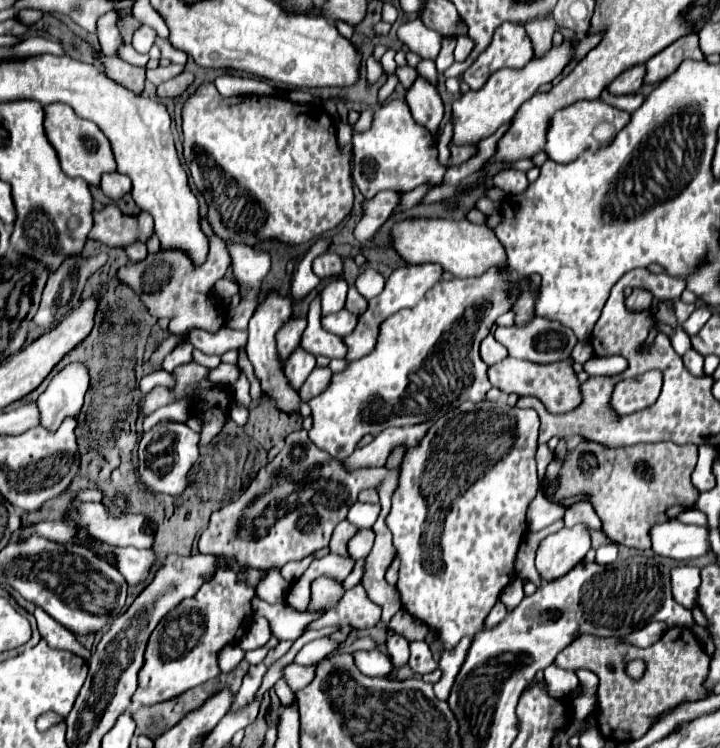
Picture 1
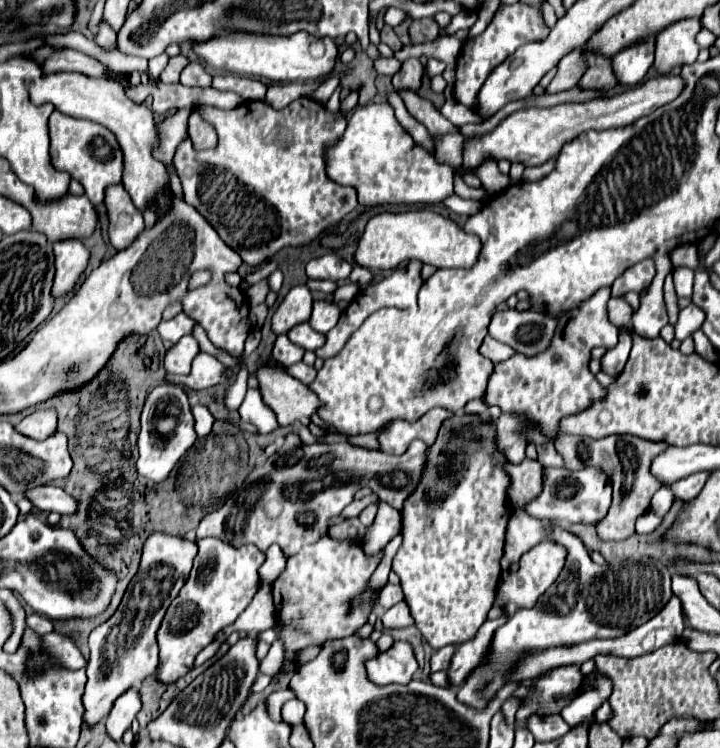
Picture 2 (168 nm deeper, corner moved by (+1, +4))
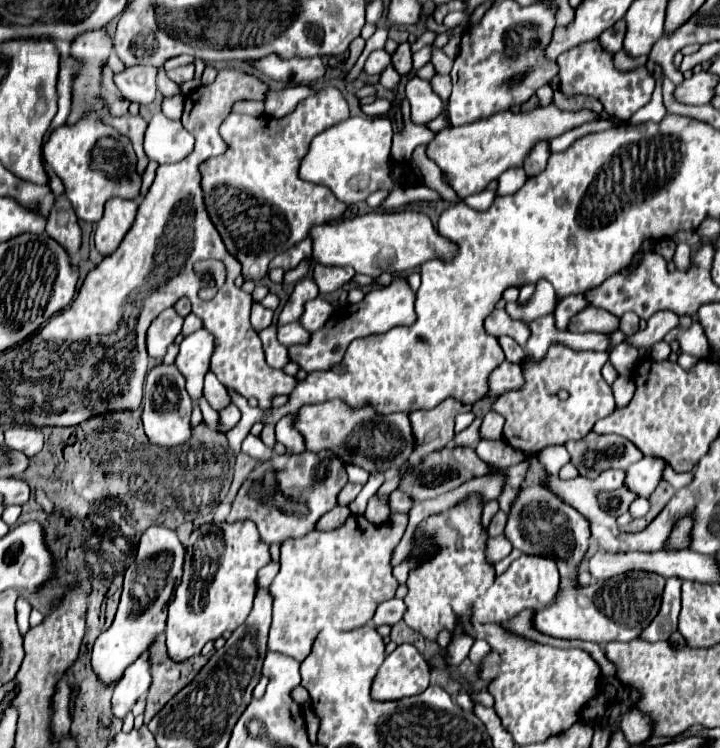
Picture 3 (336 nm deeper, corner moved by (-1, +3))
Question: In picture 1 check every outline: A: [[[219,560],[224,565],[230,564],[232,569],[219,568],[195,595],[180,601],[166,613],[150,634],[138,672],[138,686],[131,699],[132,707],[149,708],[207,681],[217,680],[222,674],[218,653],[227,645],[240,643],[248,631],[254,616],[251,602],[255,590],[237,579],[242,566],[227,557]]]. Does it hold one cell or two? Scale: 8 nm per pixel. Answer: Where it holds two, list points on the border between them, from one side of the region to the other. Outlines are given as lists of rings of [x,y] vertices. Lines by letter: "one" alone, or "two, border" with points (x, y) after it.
A: one

